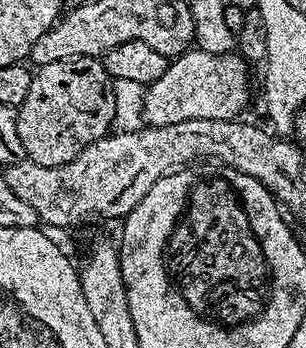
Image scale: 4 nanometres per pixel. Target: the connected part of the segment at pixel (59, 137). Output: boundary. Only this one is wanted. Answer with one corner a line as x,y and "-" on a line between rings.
72,57
62,61
48,61
34,72
27,99
16,106
19,140
23,142
23,151
28,160
43,167
59,167
69,163
85,147
104,137
113,129
115,119
114,80
105,70
104,60
95,57

